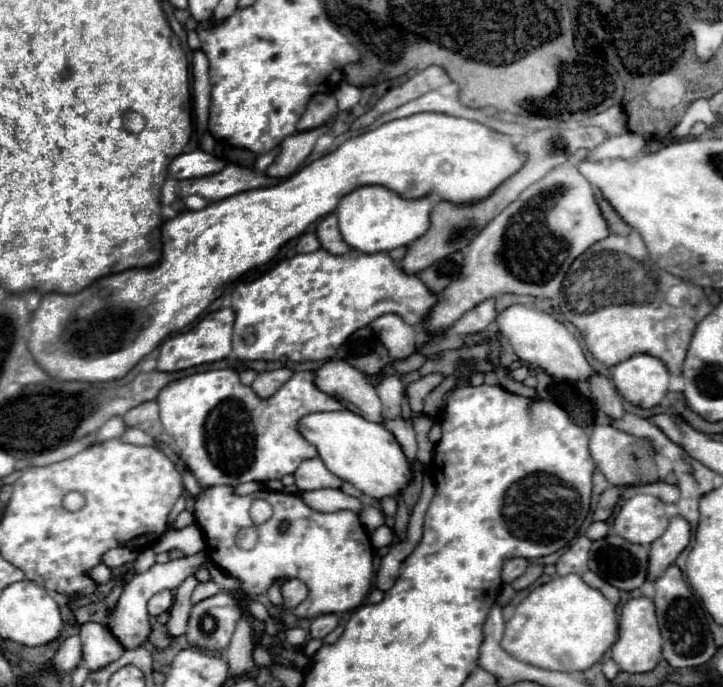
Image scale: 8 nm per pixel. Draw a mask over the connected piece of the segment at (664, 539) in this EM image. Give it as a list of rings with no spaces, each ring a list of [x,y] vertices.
[[[682,515],[672,517],[664,535],[650,545],[650,575],[648,577],[650,579],[660,577],[676,561],[676,557],[688,547],[690,537],[692,537],[690,523]]]

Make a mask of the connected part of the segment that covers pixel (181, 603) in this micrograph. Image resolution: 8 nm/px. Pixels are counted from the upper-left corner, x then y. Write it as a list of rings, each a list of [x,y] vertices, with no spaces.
[[[190,575],[190,577],[186,577],[186,581],[176,589],[176,601],[174,601],[172,609],[170,609],[170,621],[168,621],[168,631],[170,631],[170,635],[174,635],[174,637],[184,635],[184,631],[186,631],[188,615],[190,615],[190,609],[192,609],[190,595],[192,595],[192,591],[194,591],[196,585],[198,585],[196,575]]]

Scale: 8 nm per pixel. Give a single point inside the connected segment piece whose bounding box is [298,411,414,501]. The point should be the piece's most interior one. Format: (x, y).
(365, 454)

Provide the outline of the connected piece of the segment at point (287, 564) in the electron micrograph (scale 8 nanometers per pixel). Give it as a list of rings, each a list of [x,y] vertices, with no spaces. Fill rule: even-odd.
[[[210,487],[204,489],[204,495],[196,499],[196,523],[202,527],[206,535],[206,553],[212,559],[216,567],[220,567],[224,573],[236,577],[240,581],[240,587],[246,595],[264,595],[268,589],[276,583],[276,579],[300,579],[308,585],[308,597],[294,609],[298,617],[318,617],[324,613],[342,613],[356,609],[366,599],[370,587],[372,587],[372,549],[364,537],[368,533],[362,529],[362,523],[354,511],[334,511],[334,513],[322,513],[310,509],[300,495],[290,493],[270,493],[270,491],[258,491],[246,497],[238,497],[232,493],[232,487]],[[256,499],[264,499],[272,505],[274,517],[262,525],[254,525],[250,519],[250,505]],[[288,523],[286,531],[280,531],[280,525]],[[246,531],[256,533],[254,545],[248,549],[244,543],[240,543],[240,535]]]

